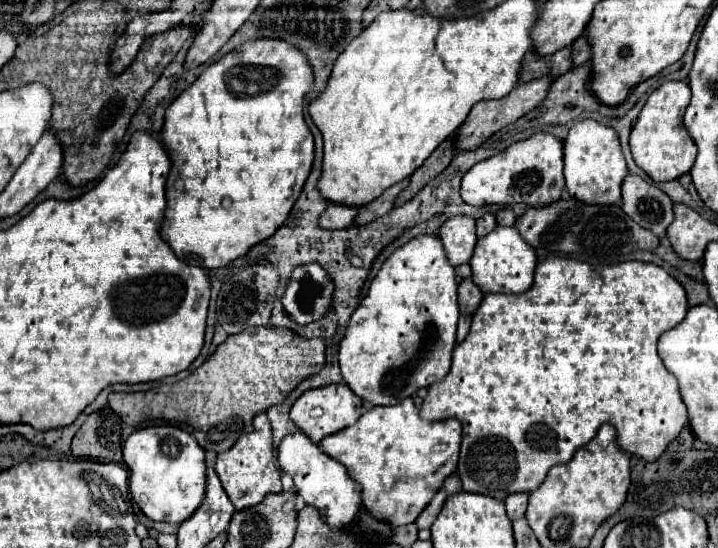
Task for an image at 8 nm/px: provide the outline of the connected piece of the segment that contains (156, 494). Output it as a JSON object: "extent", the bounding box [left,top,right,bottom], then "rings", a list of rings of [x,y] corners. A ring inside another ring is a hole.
{"extent":[124,425,206,523],"rings":[[[154,425],[134,431],[124,443],[124,463],[130,471],[132,499],[152,521],[182,523],[202,503],[206,489],[204,449],[184,429]]]}

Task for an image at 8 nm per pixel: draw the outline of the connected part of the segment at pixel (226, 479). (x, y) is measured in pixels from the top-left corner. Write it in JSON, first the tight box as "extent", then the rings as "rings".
{"extent":[214,413,282,511],"rings":[[[266,413],[254,417],[254,423],[256,423],[256,429],[248,435],[242,435],[232,445],[230,451],[220,453],[216,459],[216,465],[214,465],[214,469],[222,481],[222,487],[228,493],[230,501],[234,503],[236,511],[258,505],[266,495],[282,491],[282,481],[280,481],[282,473],[280,473],[276,459],[274,459],[272,429],[270,429],[270,421],[268,421]]]}

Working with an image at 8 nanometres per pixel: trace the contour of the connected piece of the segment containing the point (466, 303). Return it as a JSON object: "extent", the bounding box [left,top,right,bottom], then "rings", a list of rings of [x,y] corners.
{"extent":[458,279,484,313],"rings":[[[464,279],[458,287],[458,303],[462,313],[474,313],[482,301],[484,293],[478,289],[478,285],[472,279]]]}

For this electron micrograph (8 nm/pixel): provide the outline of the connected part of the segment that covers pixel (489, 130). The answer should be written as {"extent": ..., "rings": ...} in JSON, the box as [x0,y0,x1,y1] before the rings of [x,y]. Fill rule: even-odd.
{"extent":[458,75,552,149],"rings":[[[544,75],[540,79],[528,81],[528,83],[520,83],[516,85],[506,97],[502,99],[490,99],[490,101],[480,101],[478,105],[472,107],[468,119],[464,121],[464,125],[458,129],[458,149],[474,149],[478,147],[484,139],[488,139],[490,135],[494,135],[496,131],[500,131],[504,125],[514,123],[516,119],[520,119],[522,115],[526,115],[528,111],[532,111],[536,105],[540,105],[544,101],[544,97],[550,91],[552,85],[552,77]]]}

